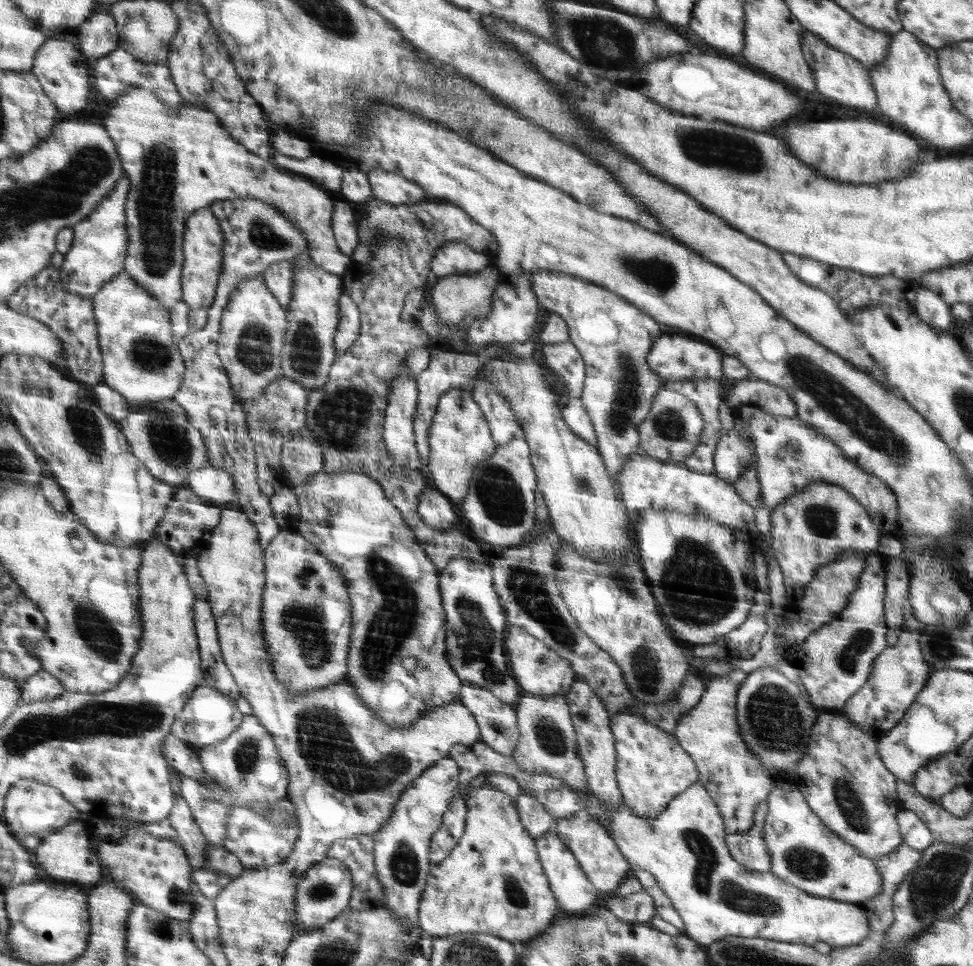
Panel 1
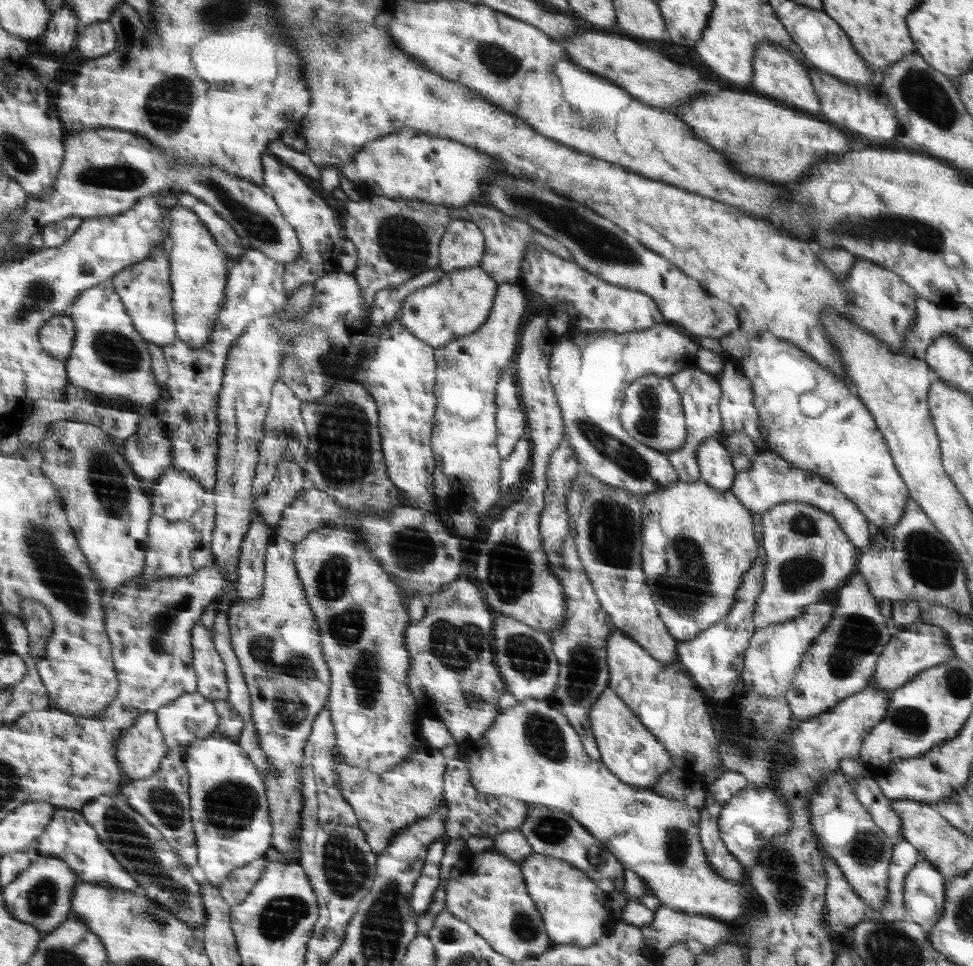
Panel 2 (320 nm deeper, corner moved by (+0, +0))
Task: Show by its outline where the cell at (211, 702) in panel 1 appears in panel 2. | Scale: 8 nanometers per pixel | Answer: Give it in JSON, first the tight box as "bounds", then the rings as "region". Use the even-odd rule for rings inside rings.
{"bounds":[157,692,220,746],"region":[[[193,692],[157,710],[158,727],[173,744],[188,746],[212,736],[220,717],[213,701]]]}

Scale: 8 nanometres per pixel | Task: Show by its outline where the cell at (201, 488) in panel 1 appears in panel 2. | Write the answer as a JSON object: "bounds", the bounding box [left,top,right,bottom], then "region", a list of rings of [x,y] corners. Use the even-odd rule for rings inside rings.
{"bounds":[151,467,211,522],"region":[[[174,467],[151,488],[153,510],[169,522],[186,521],[209,502],[211,493],[191,472]]]}

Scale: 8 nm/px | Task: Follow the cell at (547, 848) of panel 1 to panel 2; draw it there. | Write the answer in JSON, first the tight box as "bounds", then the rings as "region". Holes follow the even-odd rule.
{"bounds":[520,853,613,946],"region":[[[535,853],[528,856],[520,864],[528,894],[542,917],[543,925],[549,937],[556,942],[553,945],[592,946],[611,932],[613,926],[604,926],[608,922],[605,909],[607,892],[602,892],[601,887],[585,871],[574,867],[572,863],[565,862],[564,860]]]}

